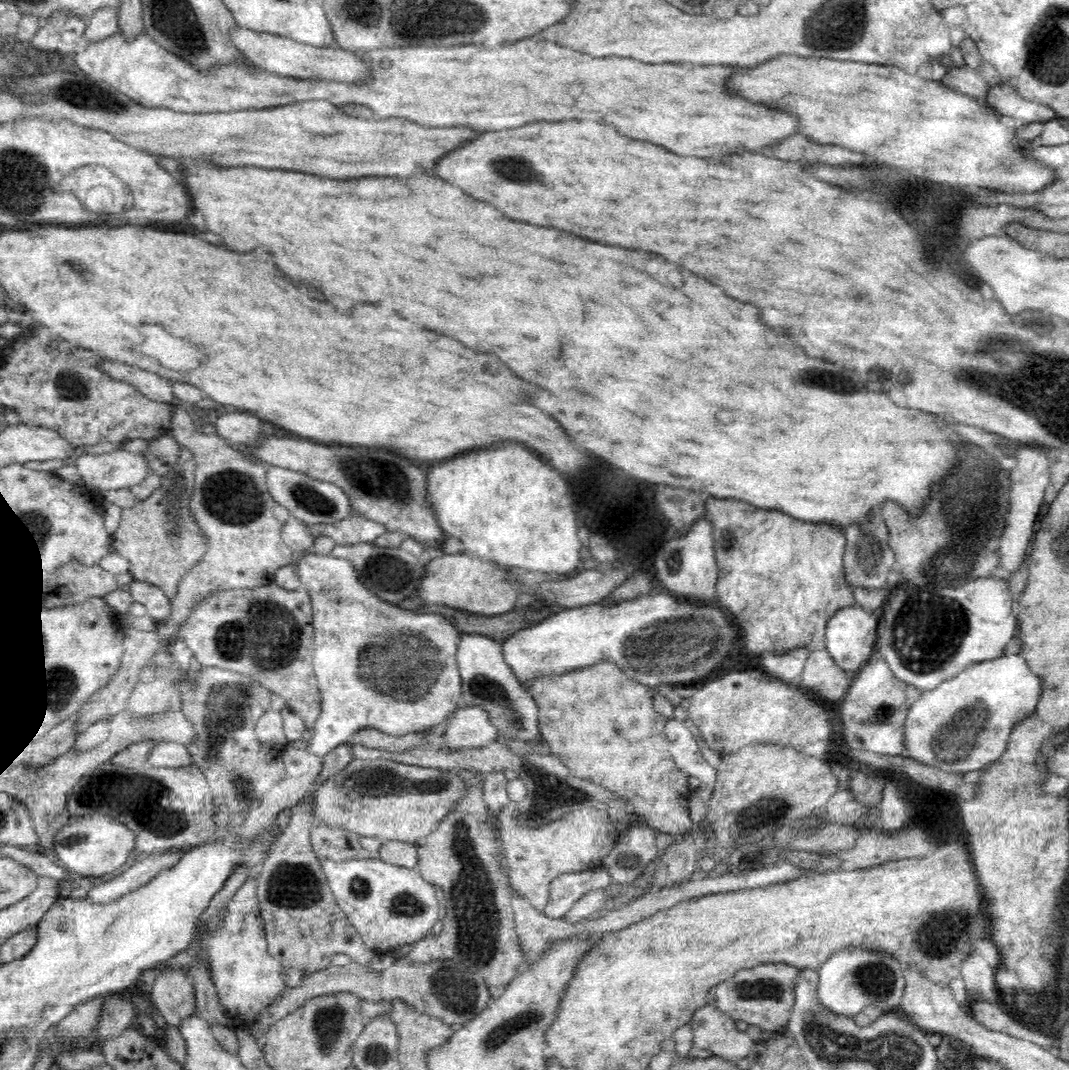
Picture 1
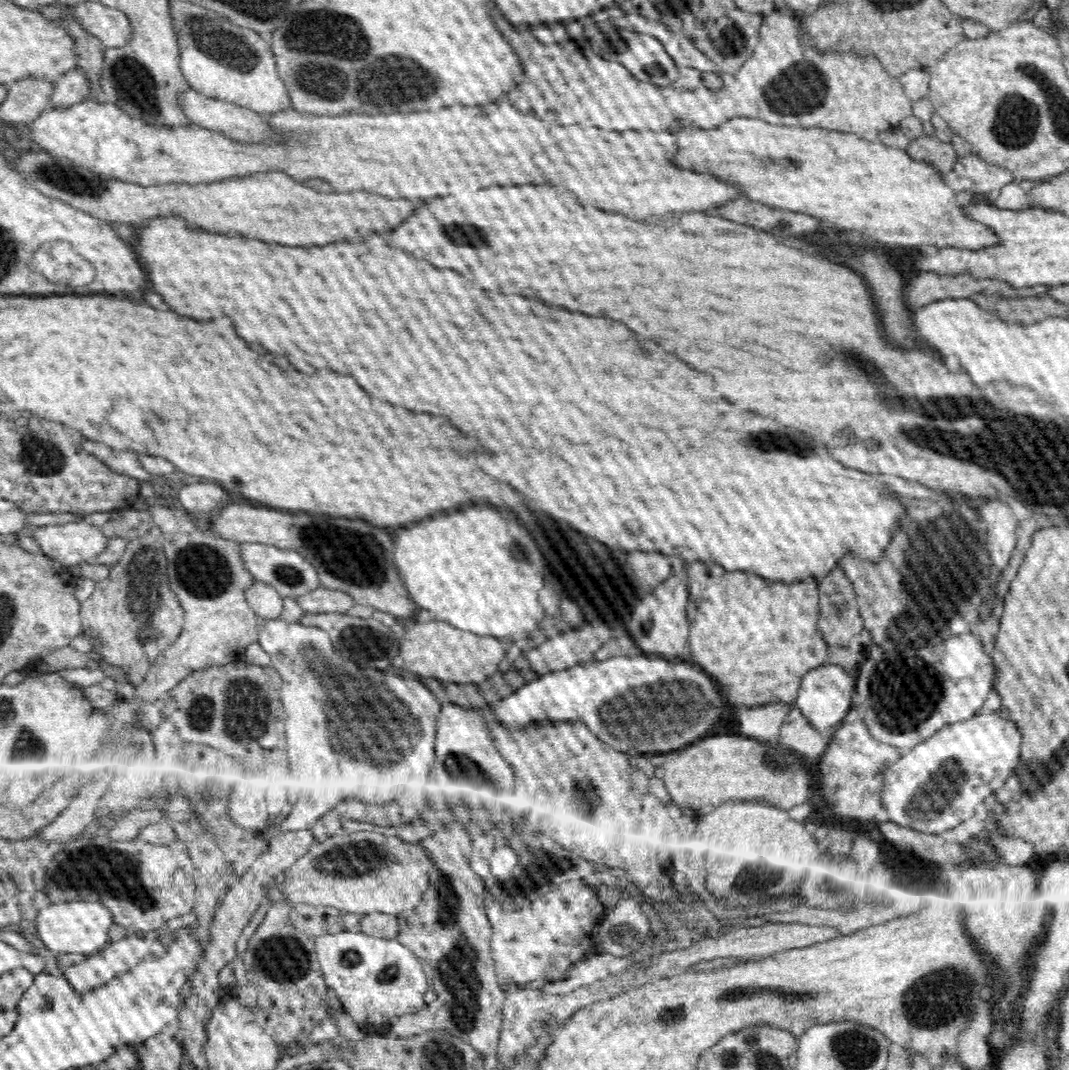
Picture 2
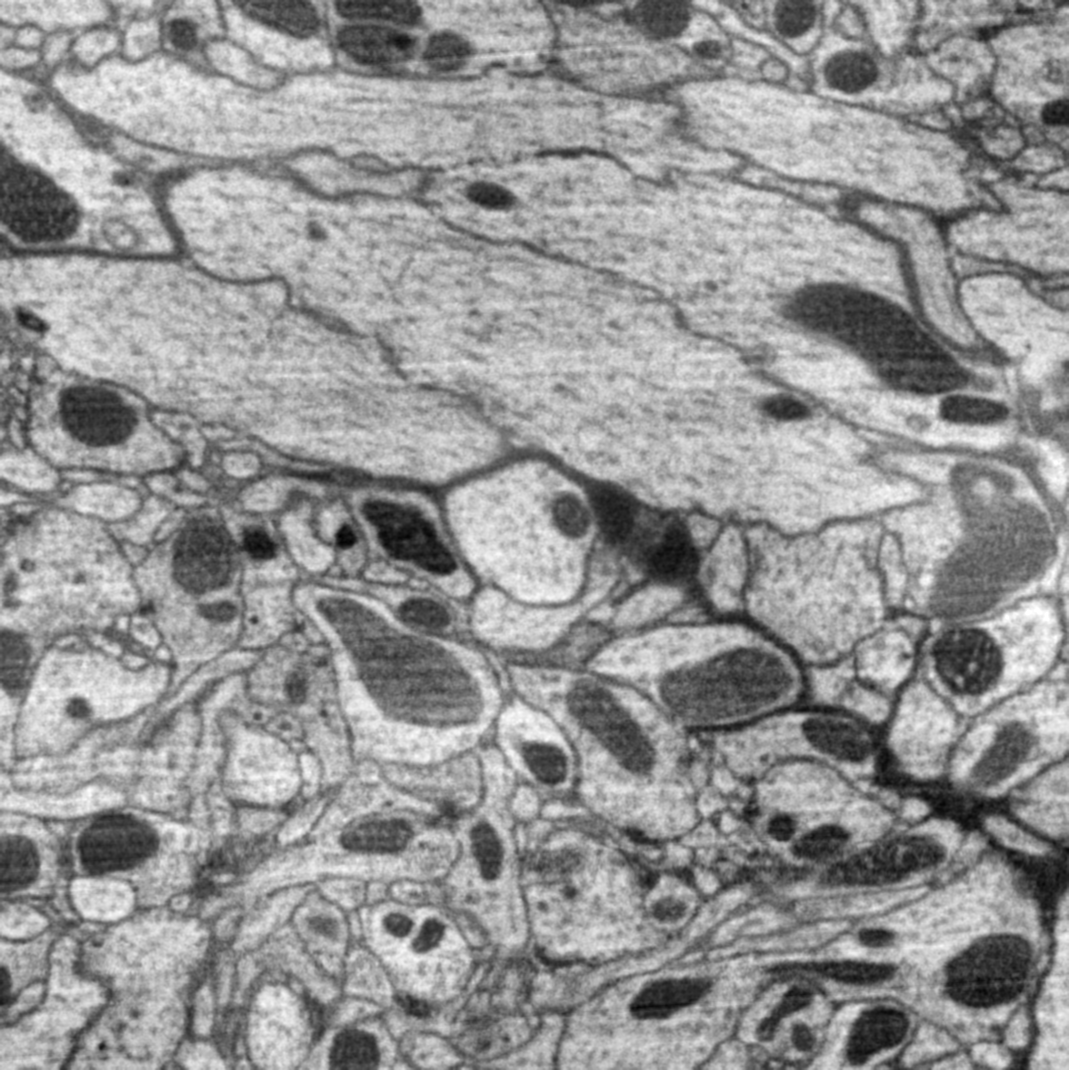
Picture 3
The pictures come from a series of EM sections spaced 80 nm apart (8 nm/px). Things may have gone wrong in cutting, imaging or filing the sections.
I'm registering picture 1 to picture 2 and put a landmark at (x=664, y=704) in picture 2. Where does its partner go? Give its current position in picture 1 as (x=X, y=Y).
(x=693, y=636)

